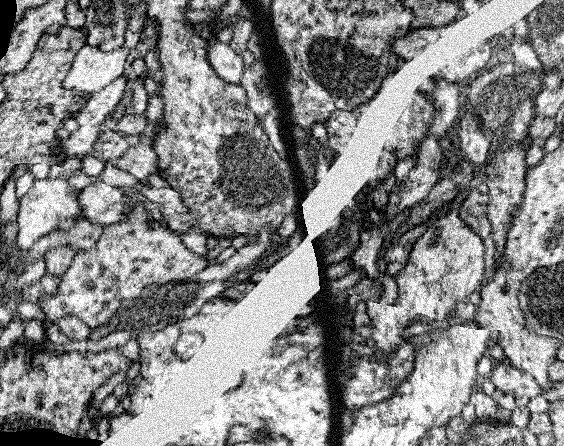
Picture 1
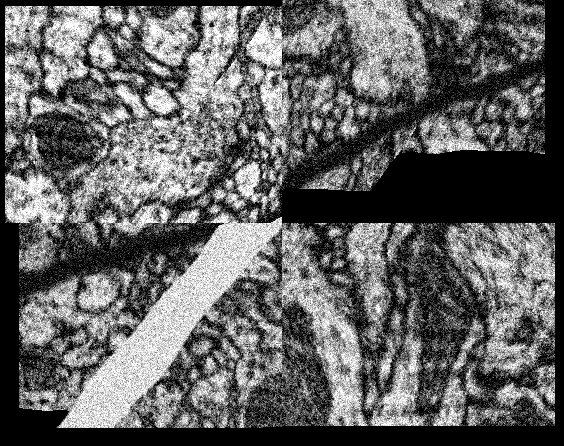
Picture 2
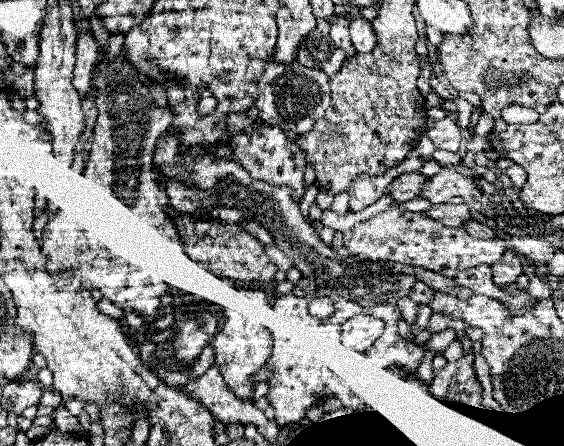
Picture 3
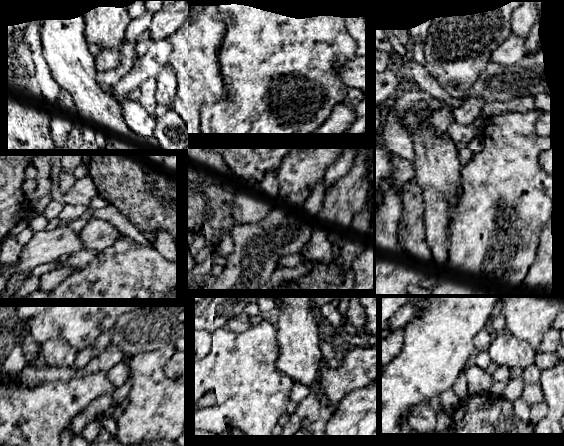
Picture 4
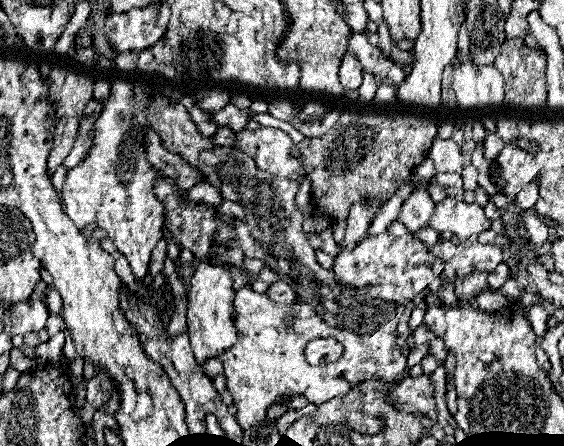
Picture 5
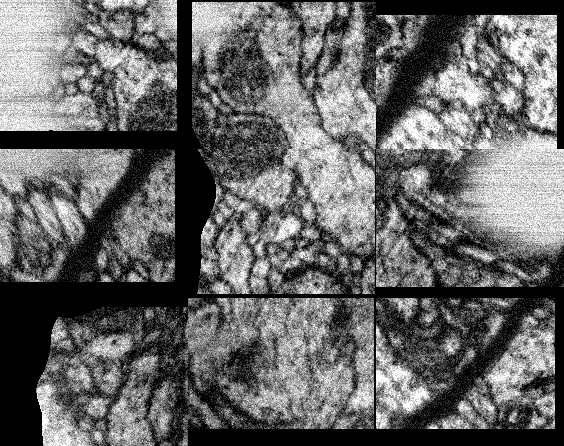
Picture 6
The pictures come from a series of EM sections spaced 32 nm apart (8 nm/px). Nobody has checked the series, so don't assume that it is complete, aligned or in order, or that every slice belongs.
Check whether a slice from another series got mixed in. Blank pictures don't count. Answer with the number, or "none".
none

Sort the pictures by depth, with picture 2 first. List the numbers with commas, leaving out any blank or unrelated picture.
2, 3, 6, 5, 4, 1

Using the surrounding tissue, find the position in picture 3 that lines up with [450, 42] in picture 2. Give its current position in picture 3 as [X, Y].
[142, 314]

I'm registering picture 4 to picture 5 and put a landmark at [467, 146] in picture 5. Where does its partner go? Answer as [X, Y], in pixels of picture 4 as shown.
[57, 187]

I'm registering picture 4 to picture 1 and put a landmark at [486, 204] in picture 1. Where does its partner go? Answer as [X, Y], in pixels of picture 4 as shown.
[424, 216]

